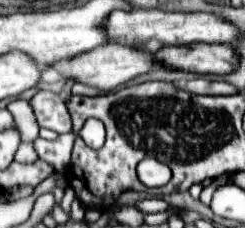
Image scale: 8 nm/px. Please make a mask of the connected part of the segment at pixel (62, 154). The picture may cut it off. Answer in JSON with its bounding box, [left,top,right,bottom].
[35,133,77,175]

